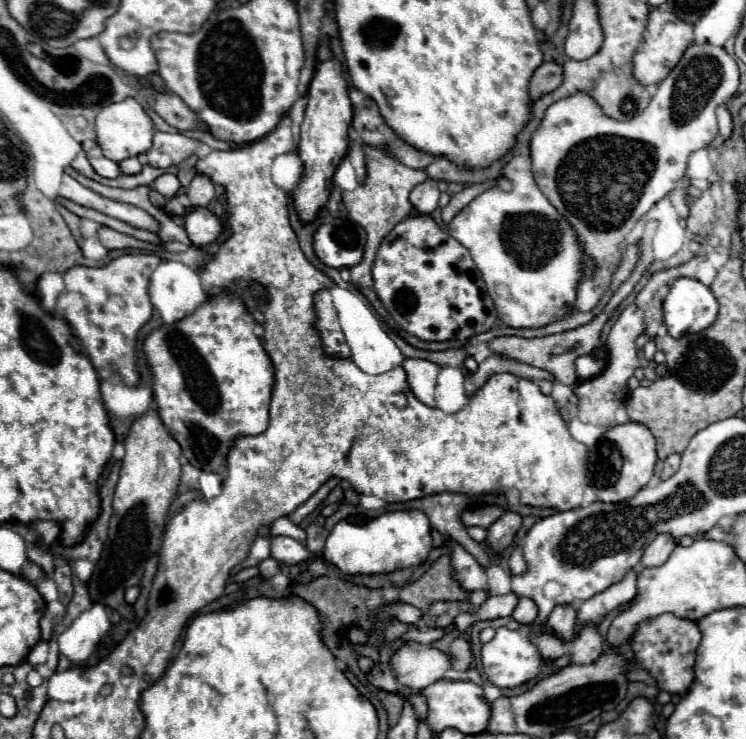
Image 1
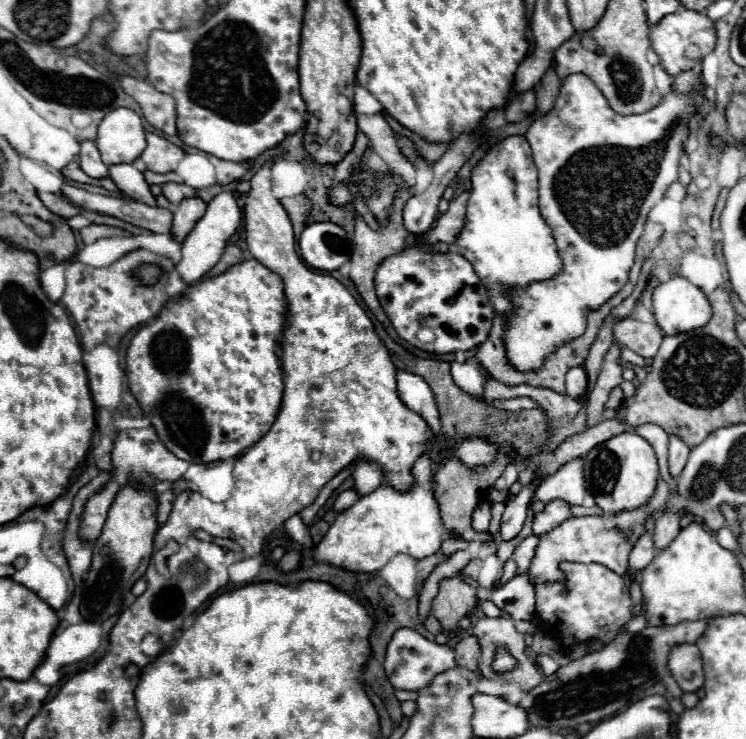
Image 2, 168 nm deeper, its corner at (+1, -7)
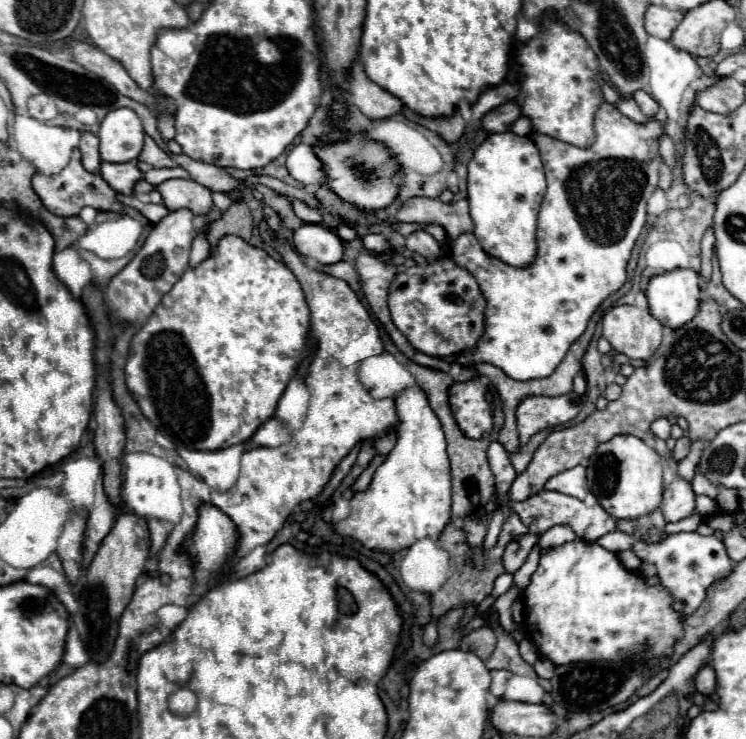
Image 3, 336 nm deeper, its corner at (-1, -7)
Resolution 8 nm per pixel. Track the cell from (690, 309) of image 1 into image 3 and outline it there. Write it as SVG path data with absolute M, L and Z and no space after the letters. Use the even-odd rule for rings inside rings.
M674 269L656 275L648 283L650 313L670 329L680 329L698 315L700 279L692 269Z

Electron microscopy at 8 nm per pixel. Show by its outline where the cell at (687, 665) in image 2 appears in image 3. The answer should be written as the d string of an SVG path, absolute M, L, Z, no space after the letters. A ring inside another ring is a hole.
M702 665L694 677L694 685L696 685L696 691L702 693L702 695L712 695L714 693L714 687L716 687L716 677L714 677L714 669L710 665Z

